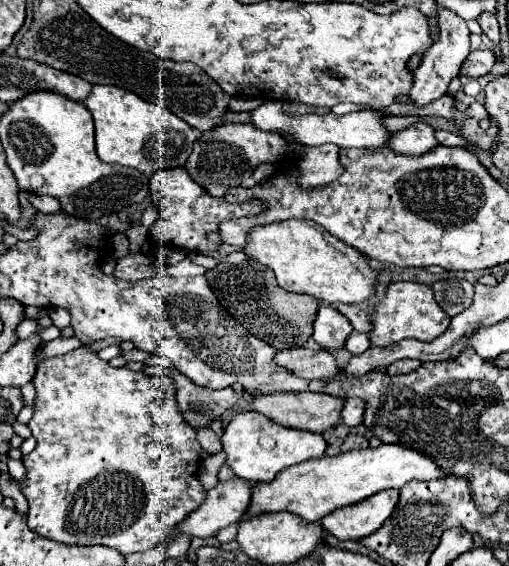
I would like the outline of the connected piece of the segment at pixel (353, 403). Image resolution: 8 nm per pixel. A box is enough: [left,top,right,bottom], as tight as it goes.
[342,397,366,427]

